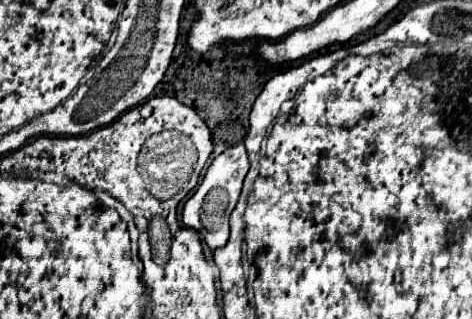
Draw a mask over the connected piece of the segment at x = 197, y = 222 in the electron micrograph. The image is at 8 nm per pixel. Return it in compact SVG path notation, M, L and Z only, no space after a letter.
M237 144L237 146L227 148L209 164L209 168L205 170L203 180L195 188L193 196L185 202L181 222L185 226L191 226L193 230L197 230L211 250L225 246L225 242L229 238L229 214L231 214L231 208L235 208L235 204L239 200L241 184L243 184L247 170L249 170L249 160L247 160L245 146Z

